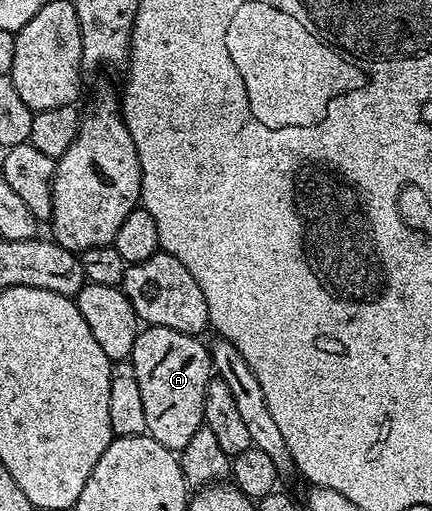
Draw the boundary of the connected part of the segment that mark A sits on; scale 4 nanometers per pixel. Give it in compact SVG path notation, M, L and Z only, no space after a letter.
M147 326L140 331L137 342L133 342L133 350L129 357L129 363L133 366L133 370L137 370L137 386L141 386L141 402L145 405L146 435L153 437L157 442L161 442L161 446L165 446L168 450L176 454L183 451L183 448L189 442L189 438L193 438L193 434L197 434L199 428L204 427L205 390L207 389L207 383L213 378L213 369L208 345L206 343L202 344L201 341L202 339L190 336L189 334L181 334L177 330L169 330L165 326Z

